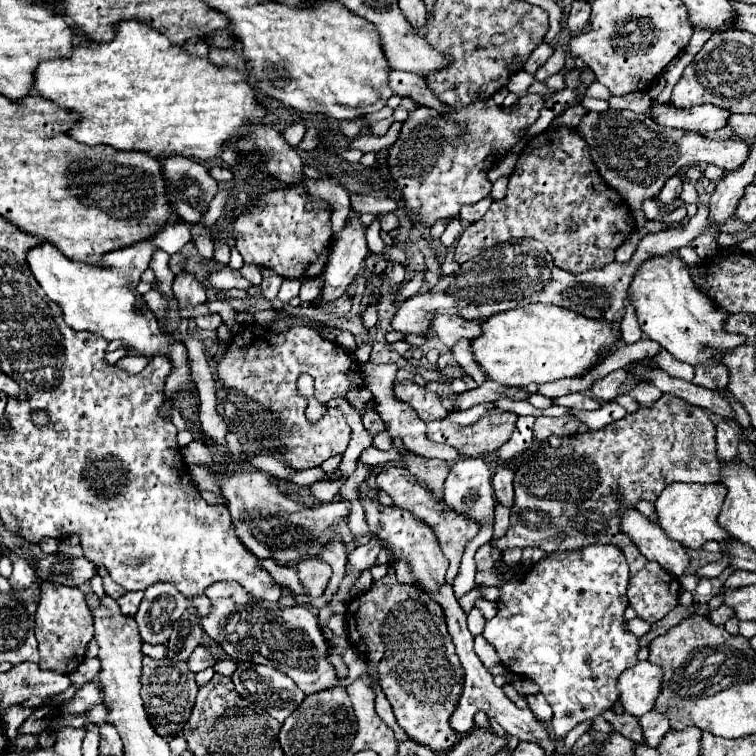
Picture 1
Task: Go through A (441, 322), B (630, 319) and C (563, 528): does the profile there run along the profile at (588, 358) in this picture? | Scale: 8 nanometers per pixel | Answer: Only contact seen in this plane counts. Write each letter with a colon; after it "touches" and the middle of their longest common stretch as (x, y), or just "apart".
A: touches (480, 330)
B: touches (620, 332)
C: apart

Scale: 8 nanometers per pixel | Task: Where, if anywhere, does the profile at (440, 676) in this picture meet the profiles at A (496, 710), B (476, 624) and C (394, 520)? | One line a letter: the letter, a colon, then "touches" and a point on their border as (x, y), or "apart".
A: touches (459, 661)
B: apart
C: touches (422, 589)

